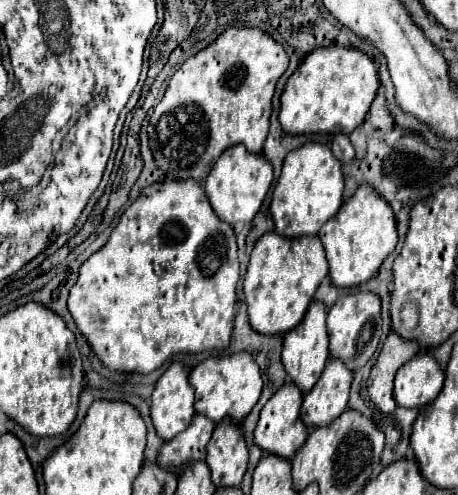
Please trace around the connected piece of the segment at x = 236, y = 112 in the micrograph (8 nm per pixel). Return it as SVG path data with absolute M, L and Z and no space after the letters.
M248 27L226 29L214 43L186 59L182 67L172 75L164 97L148 119L146 131L158 169L162 169L170 179L204 181L220 153L232 145L242 143L248 151L262 153L268 135L268 119L272 113L272 95L276 81L286 71L286 67L288 55L284 47L276 43L266 31Z

